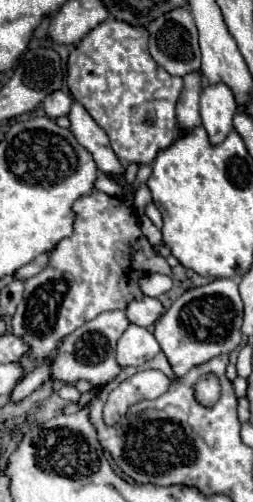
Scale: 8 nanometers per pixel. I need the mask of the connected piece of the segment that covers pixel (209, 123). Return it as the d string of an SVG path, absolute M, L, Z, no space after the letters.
M208 84L200 94L200 116L210 142L220 144L232 130L236 100L226 84Z

